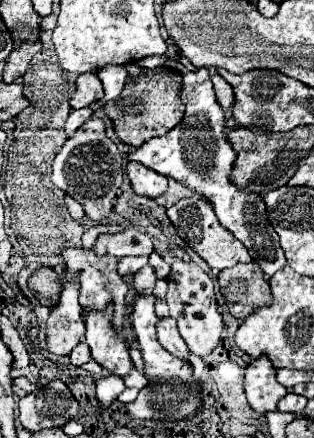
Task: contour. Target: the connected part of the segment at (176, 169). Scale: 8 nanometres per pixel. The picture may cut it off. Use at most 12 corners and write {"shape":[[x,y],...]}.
{"shape":[[208,69],[180,71],[182,121],[130,159],[200,191],[266,277],[286,265],[260,195],[236,159]]}

